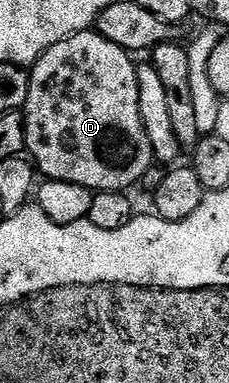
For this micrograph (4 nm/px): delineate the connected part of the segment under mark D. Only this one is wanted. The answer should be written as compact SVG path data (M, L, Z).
M97 30L72 34L72 38L64 38L64 42L56 42L47 52L29 69L30 85L28 98L24 109L26 122L26 152L32 161L33 167L42 172L46 180L75 183L88 191L95 192L126 192L130 187L141 185L144 174L155 163L154 151L148 142L148 134L144 134L144 122L140 118L140 86L138 85L138 64L131 53L126 52L116 42L108 42Z

